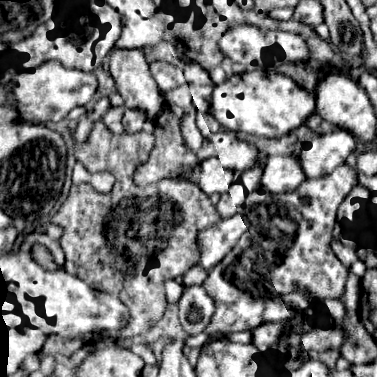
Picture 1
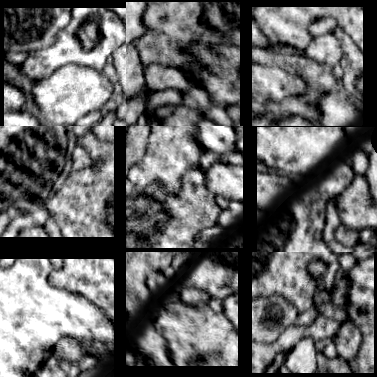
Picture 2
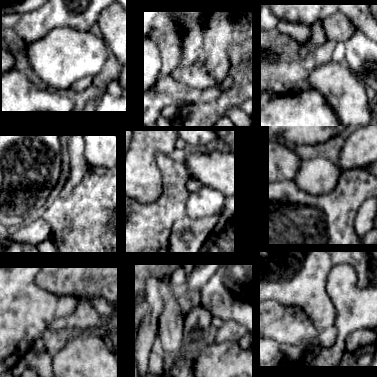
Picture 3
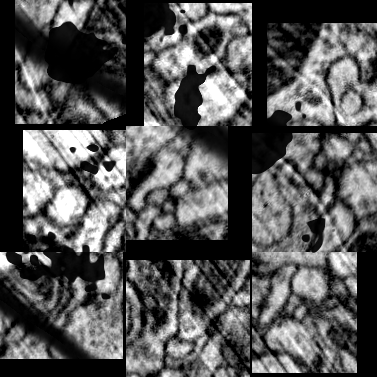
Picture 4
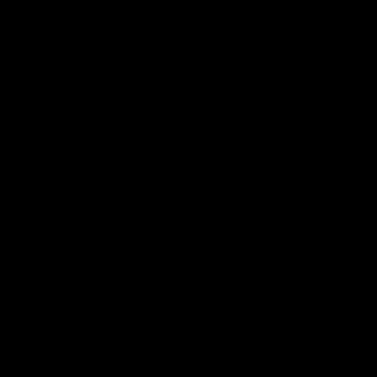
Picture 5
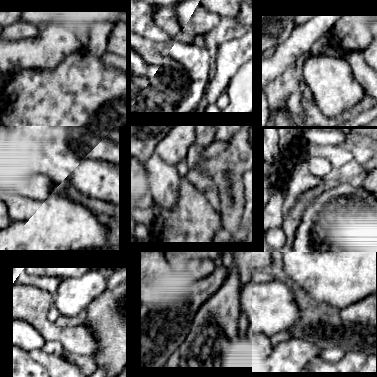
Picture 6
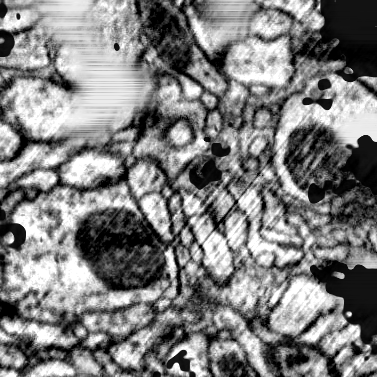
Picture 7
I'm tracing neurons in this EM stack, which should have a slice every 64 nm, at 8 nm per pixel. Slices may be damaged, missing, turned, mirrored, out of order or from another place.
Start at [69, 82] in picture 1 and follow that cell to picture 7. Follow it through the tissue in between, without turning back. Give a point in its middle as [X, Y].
[251, 61]

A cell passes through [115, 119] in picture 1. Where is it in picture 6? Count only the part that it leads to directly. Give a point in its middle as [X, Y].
[271, 216]

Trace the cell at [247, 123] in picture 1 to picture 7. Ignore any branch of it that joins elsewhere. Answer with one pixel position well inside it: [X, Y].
[41, 110]

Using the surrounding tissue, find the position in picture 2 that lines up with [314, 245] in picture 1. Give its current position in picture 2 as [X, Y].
[307, 241]

